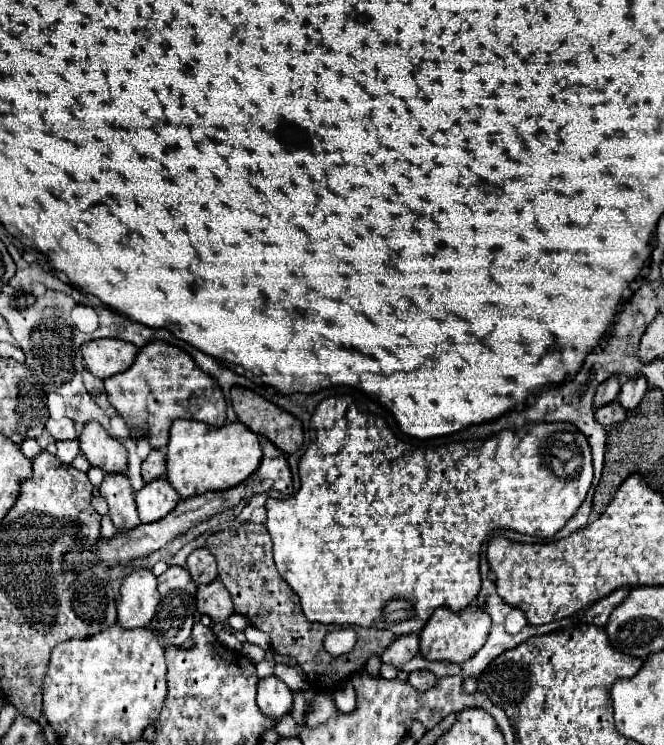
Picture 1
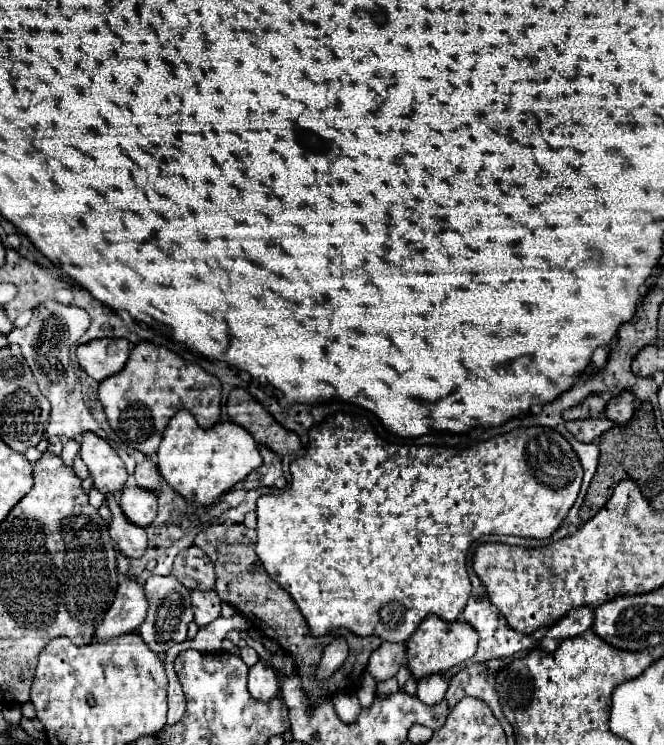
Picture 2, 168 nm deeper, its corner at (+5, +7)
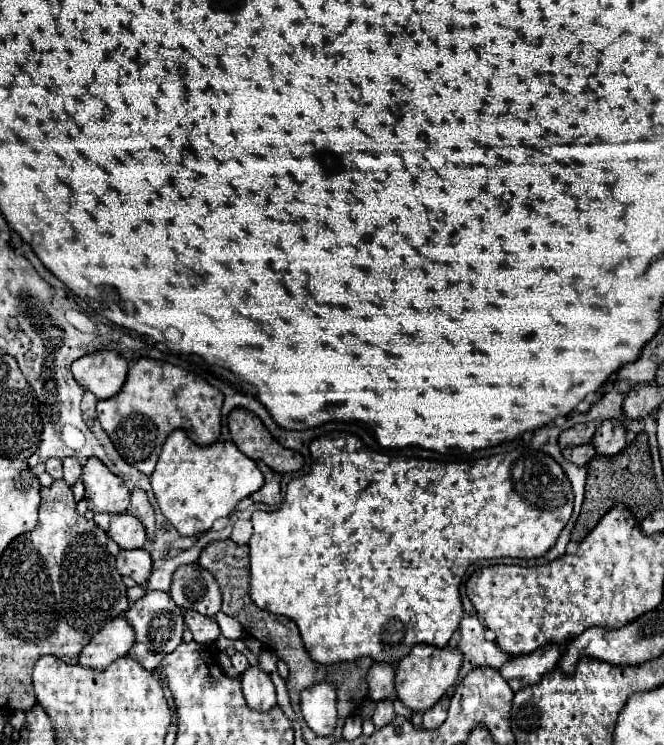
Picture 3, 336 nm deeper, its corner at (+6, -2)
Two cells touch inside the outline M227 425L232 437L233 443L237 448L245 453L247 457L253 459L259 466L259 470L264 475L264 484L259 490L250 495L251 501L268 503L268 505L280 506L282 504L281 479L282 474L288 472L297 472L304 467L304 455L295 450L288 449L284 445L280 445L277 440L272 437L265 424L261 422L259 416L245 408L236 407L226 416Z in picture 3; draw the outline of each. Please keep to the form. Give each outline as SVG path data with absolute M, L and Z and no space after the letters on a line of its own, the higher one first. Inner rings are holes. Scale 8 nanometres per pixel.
M236 407L226 418L233 443L253 461L263 462L280 474L304 467L304 455L280 445L252 411Z
M256 462L259 470L264 475L264 484L259 490L250 495L251 501L268 503L268 505L280 506L282 504L281 479L282 474L273 471L263 462Z

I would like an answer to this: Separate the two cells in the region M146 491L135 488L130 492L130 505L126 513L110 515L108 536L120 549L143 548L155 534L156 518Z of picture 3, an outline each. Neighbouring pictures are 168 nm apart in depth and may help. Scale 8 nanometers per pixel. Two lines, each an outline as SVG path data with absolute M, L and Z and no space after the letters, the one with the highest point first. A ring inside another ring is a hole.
M135 488L130 492L130 505L127 512L130 515L136 515L137 518L145 525L148 540L152 540L155 534L156 518L153 513L153 507L149 503L146 491L143 488Z
M129 512L110 515L110 529L108 536L119 545L120 549L143 548L148 537L145 525Z

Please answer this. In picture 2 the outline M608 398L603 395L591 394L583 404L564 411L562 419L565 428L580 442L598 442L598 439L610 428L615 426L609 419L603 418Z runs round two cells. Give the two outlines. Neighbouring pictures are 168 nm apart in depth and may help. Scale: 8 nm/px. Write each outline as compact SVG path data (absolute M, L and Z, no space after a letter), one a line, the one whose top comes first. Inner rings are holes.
M591 394L585 399L583 404L564 411L562 419L565 421L574 421L577 419L596 419L603 417L604 409L608 398L603 395Z
M600 417L596 419L577 419L565 421L566 430L580 442L598 442L598 439L610 428L615 426L609 419Z

